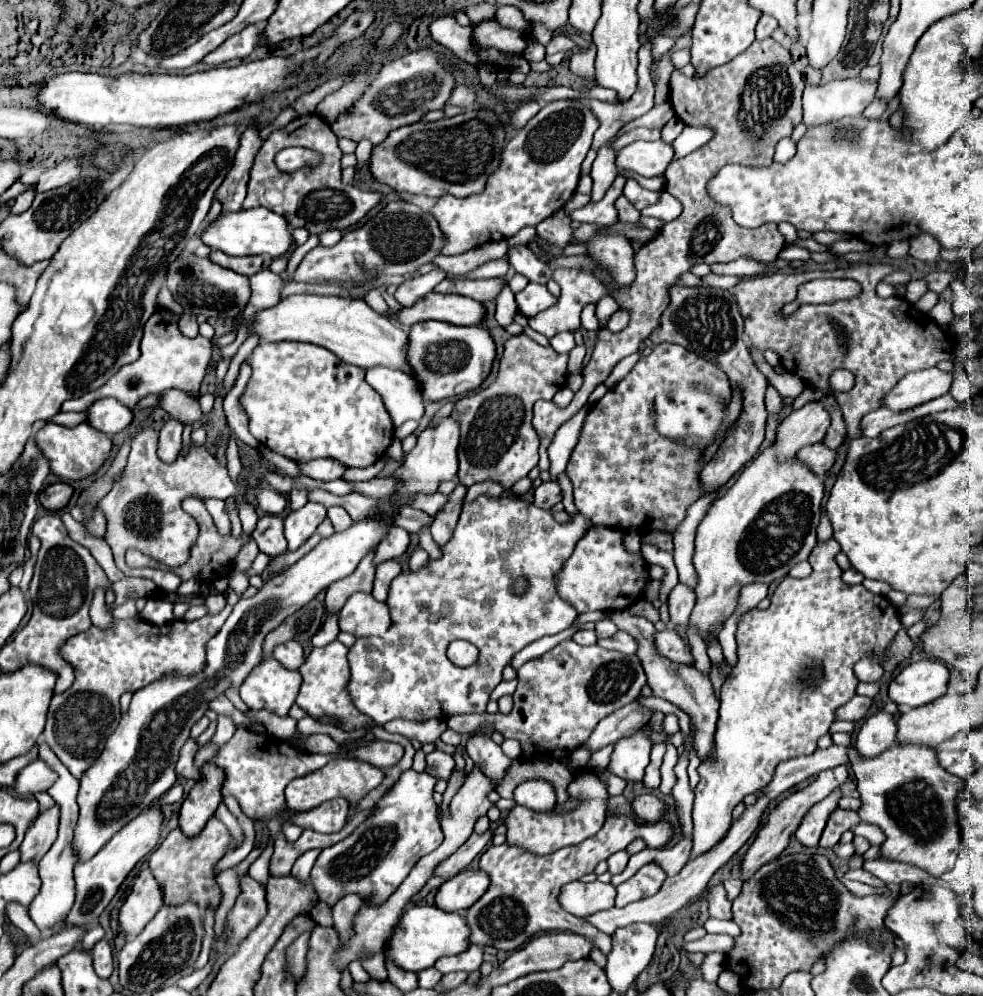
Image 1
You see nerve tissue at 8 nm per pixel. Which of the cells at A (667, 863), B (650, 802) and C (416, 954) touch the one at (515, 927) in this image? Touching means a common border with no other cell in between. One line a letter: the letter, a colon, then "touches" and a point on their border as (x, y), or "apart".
A: touches (655, 847)
B: touches (646, 823)
C: touches (467, 927)

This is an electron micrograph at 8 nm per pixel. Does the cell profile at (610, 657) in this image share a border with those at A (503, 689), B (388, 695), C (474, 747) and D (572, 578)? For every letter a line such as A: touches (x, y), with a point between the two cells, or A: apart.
A: touches (516, 687)
B: touches (465, 713)
C: touches (478, 733)
D: apart

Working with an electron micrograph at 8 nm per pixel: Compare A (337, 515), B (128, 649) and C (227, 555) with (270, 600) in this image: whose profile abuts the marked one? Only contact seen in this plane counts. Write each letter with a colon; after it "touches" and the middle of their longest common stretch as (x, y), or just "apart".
A: touches (346, 529)
B: touches (204, 650)
C: apart

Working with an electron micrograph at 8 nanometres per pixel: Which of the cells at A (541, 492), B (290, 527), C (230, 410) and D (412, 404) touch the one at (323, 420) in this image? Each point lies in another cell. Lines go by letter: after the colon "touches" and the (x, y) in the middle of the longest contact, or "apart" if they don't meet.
A: apart
B: apart
C: touches (242, 407)
D: touches (381, 398)

